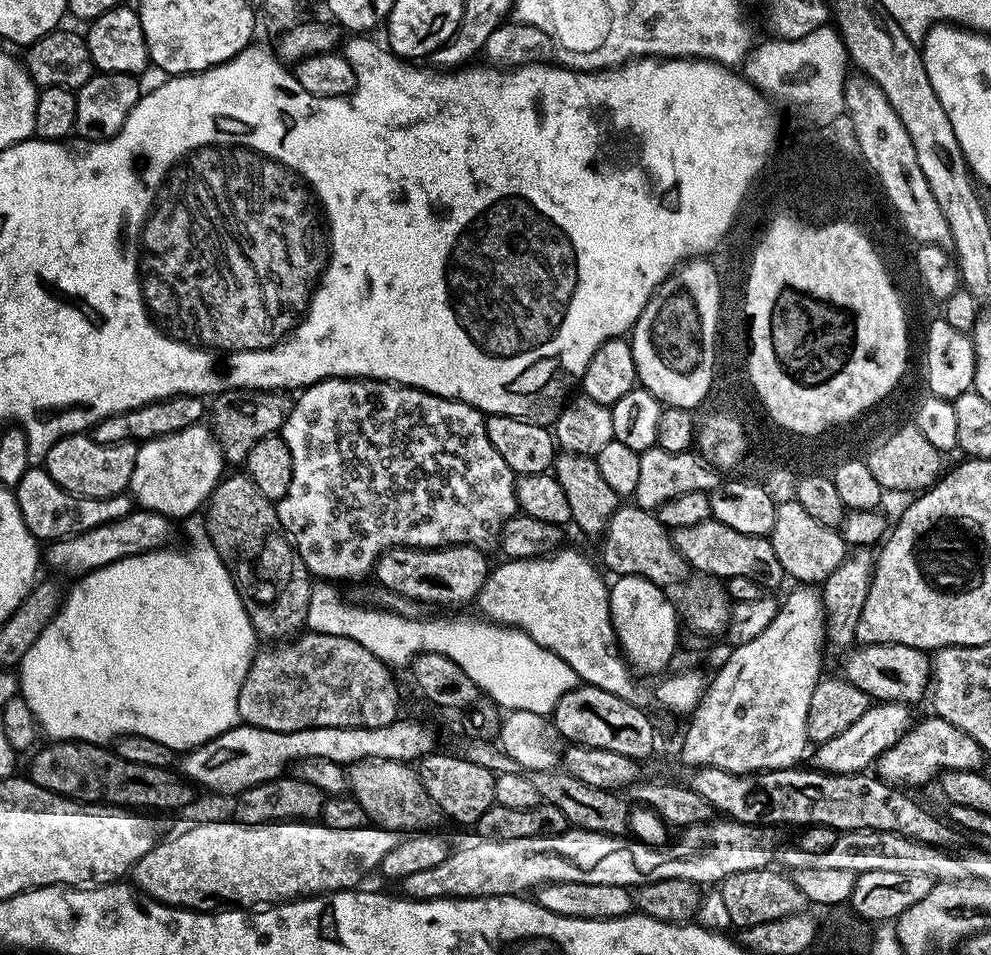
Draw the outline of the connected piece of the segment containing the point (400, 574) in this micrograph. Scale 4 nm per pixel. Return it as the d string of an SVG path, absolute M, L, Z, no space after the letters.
M452 544L449 548L431 550L391 548L378 558L374 576L380 579L381 589L415 600L421 606L468 604L479 597L490 571L484 554L484 548L476 548L473 544Z

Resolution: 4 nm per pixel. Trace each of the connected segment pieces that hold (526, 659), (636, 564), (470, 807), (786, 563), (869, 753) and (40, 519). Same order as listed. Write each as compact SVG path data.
M391 612L388 616L379 619L379 628L374 632L374 648L370 654L374 654L382 663L395 666L395 664L411 665L417 656L426 654L446 654L450 662L462 666L462 671L470 677L480 688L481 693L487 699L499 704L501 709L513 712L533 712L548 716L558 706L560 699L566 693L577 687L578 677L574 670L562 658L558 658L550 650L538 646L534 638L518 628L506 628L502 624L493 624L483 618L476 620L424 620L412 616L400 616Z
M628 502L617 508L603 530L600 542L603 567L608 567L616 576L641 576L661 586L680 585L690 576L688 562L672 545L669 529L658 522L655 511L638 508L635 503Z
M441 750L433 751L419 761L420 781L433 802L440 807L441 813L460 824L475 825L486 810L496 803L494 798L494 782L497 773L486 770L486 766L478 766L478 762L465 760L463 755L447 756Z
M794 498L777 503L776 517L774 518L774 530L771 537L774 546L774 554L778 554L778 560L782 562L785 577L792 576L804 586L820 586L838 566L842 566L844 557L849 555L849 545L845 544L843 535L836 528L826 526L818 522L818 518L806 514L802 506Z
M873 703L866 710L866 714L862 714L862 718L854 722L854 726L842 730L842 734L837 734L835 738L815 745L811 753L812 760L810 756L811 767L830 774L867 773L880 759L883 752L890 750L890 746L894 746L900 738L907 734L908 729L914 723L912 712L913 709L907 704Z
M30 466L26 474L19 476L15 484L14 495L22 522L26 524L26 530L30 530L30 534L40 542L65 540L67 536L76 536L79 532L85 532L94 526L120 520L134 508L134 501L128 494L101 500L70 494L62 490L62 486L58 486L58 482L54 482L54 478L50 478L50 474L42 466Z

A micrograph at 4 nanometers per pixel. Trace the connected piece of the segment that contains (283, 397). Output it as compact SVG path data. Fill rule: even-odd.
M233 390L219 393L210 404L210 420L212 416L210 427L220 444L225 461L229 465L243 465L244 459L250 454L250 450L254 450L257 442L262 442L262 438L267 436L275 436L283 429L293 403L293 397L284 390L278 392Z

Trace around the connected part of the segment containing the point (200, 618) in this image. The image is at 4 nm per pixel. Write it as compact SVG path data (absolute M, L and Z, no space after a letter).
M197 526L192 532L192 548L176 556L175 547L160 548L157 552L134 554L110 566L102 566L93 572L86 572L75 581L72 589L67 589L60 611L34 638L34 646L26 650L18 665L18 696L26 702L36 719L39 731L48 735L49 741L80 740L84 744L103 744L115 741L121 736L141 736L165 742L171 741L172 732L208 732L207 739L218 738L226 730L236 727L240 720L238 694L242 690L244 673L250 670L252 659L258 651L258 637L242 606L242 598L233 584L232 575L224 564L224 559L216 552L216 547L206 539L203 527Z

